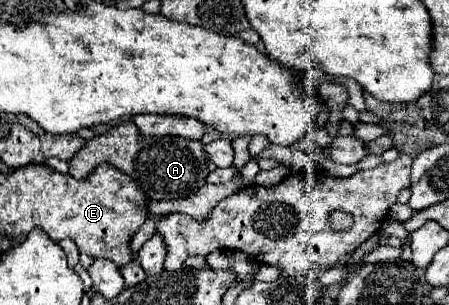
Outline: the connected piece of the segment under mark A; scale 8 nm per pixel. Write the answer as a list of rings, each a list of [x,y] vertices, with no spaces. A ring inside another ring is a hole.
[[[123,121],[109,127],[103,135],[95,135],[73,155],[69,161],[69,175],[73,179],[83,179],[93,171],[93,165],[111,163],[125,175],[137,181],[147,199],[181,199],[195,193],[205,185],[205,151],[201,141],[191,141],[183,137],[143,137],[133,121]]]

